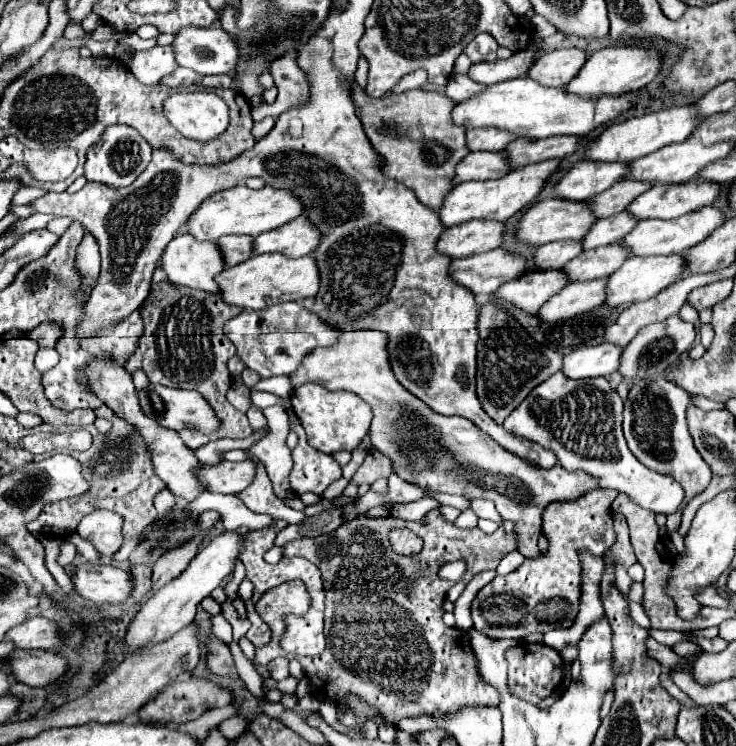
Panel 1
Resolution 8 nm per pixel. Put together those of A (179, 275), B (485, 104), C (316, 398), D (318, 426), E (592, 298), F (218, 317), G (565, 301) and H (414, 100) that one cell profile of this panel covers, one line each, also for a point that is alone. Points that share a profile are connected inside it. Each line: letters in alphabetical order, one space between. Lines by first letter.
A
B
C D
E G
F
H

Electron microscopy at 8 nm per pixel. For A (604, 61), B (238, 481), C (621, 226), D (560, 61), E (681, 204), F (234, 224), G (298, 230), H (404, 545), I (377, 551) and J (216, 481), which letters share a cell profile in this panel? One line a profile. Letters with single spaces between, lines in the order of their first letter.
A
B J
C
D
E
F
G
H
I

